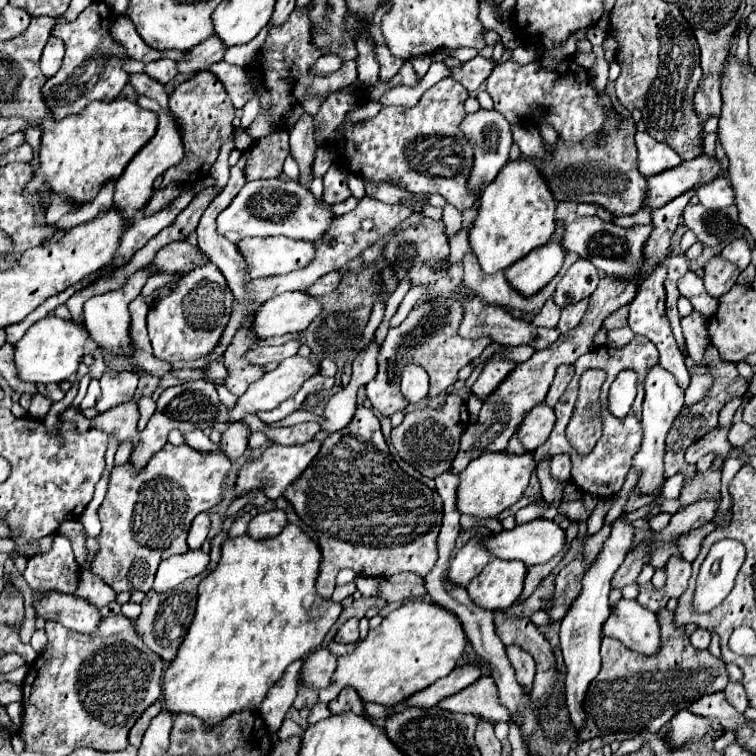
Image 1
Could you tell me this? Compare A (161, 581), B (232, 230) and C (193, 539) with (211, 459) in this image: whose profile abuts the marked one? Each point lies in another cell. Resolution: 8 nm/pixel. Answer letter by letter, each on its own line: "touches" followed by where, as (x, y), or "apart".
A: touches (165, 559)
B: apart
C: touches (190, 528)

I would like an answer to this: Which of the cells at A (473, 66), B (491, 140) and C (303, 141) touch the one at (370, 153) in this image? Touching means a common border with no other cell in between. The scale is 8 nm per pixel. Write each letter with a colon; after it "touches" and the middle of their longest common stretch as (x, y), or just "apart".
A: touches (461, 84)
B: touches (473, 152)
C: touches (313, 127)

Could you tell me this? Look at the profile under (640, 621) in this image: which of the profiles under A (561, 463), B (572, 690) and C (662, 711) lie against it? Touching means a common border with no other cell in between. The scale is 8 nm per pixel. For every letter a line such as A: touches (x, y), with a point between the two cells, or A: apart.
A: apart
B: touches (604, 623)
C: touches (637, 651)

